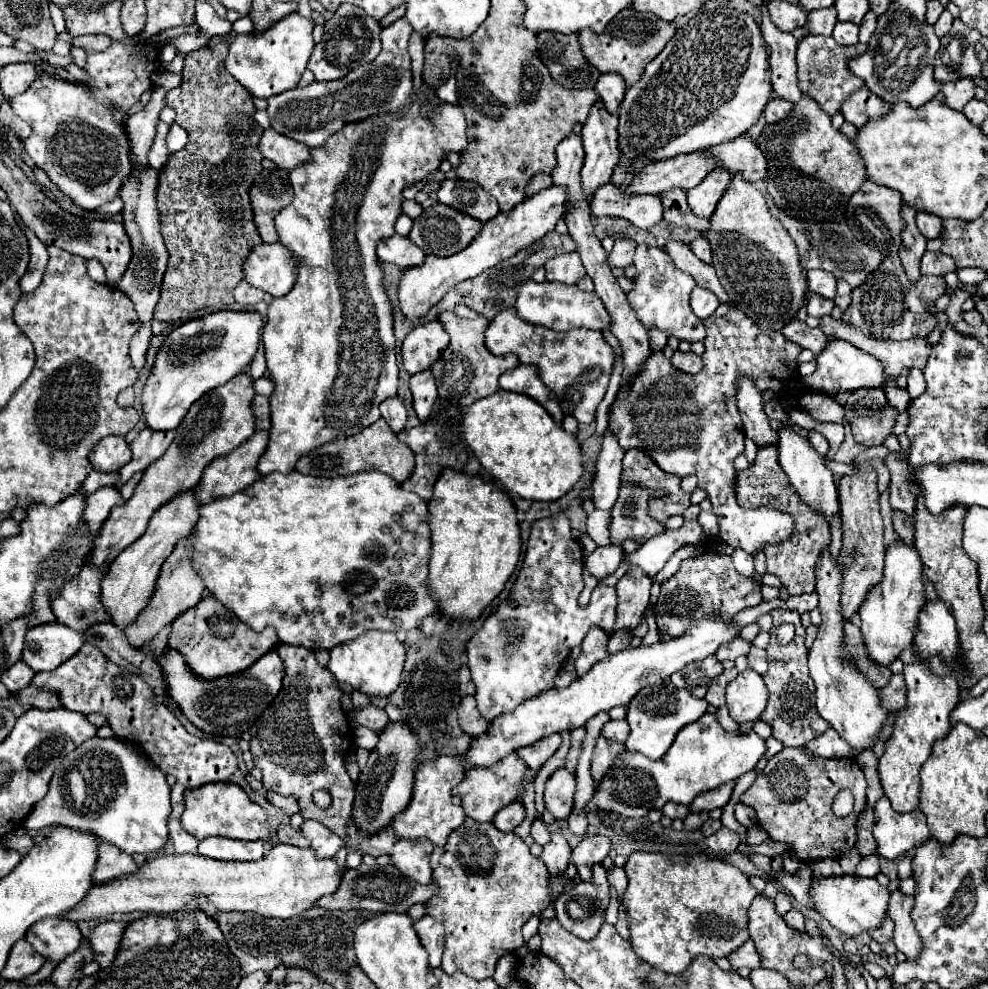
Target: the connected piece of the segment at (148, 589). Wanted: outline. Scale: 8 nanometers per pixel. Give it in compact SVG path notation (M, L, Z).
M193 491L181 493L179 497L175 497L175 501L169 501L161 509L157 509L143 537L131 543L127 549L123 549L109 563L109 569L101 579L101 605L103 609L107 609L107 621L113 623L119 631L125 631L127 625L131 625L135 617L139 617L139 613L147 607L147 601L151 601L161 565L171 555L177 541L191 533L197 521L197 511L199 511L199 503L195 501Z

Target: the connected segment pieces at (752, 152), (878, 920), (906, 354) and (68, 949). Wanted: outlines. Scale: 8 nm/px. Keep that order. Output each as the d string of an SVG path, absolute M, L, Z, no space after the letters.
M747 133L723 145L715 145L715 149L707 149L707 153L717 159L719 167L729 173L743 173L747 181L763 181L767 177L767 157Z
M825 877L811 885L811 897L817 905L817 911L839 931L853 937L863 931L879 929L887 919L889 907L889 889L879 885L877 879L861 879L861 877Z
M831 315L821 319L819 329L829 337L849 341L857 349L879 359L879 363L883 365L889 377L897 377L903 369L913 369L913 367L923 369L927 361L927 349L931 349L929 341L919 339L919 337L905 339L905 341L889 341L889 339L879 341L871 335L865 335L857 327L843 323L841 319L833 319Z
M53 917L31 925L31 929L25 933L25 939L37 953L59 963L79 947L83 937L75 921Z

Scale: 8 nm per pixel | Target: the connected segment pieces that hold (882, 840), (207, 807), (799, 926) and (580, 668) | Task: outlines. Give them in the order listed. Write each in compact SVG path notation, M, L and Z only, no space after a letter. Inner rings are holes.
M881 797L875 803L873 811L875 811L873 837L877 841L877 855L889 861L923 845L931 837L925 815L919 809L911 813L895 813L887 797Z
M207 783L195 789L187 789L181 825L189 835L197 837L199 841L215 835L229 839L245 839L245 841L269 839L269 823L265 809L253 803L249 795L235 783Z
M791 909L783 919L785 919L785 921L787 921L787 925L789 925L789 927L793 927L795 931L799 931L799 933L803 933L803 931L805 931L805 917L803 917L797 909Z
M589 629L589 633L581 645L581 655L575 661L575 669L577 669L579 677L585 675L595 663L603 661L609 655L607 641L609 641L609 637L601 629Z

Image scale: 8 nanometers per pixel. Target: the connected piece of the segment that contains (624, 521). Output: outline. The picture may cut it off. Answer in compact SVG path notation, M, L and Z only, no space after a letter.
M629 481L621 483L619 499L611 509L611 523L609 523L613 545L621 545L627 539L643 545L647 539L665 531L663 523L649 517L647 513L649 497L651 497L649 489Z

